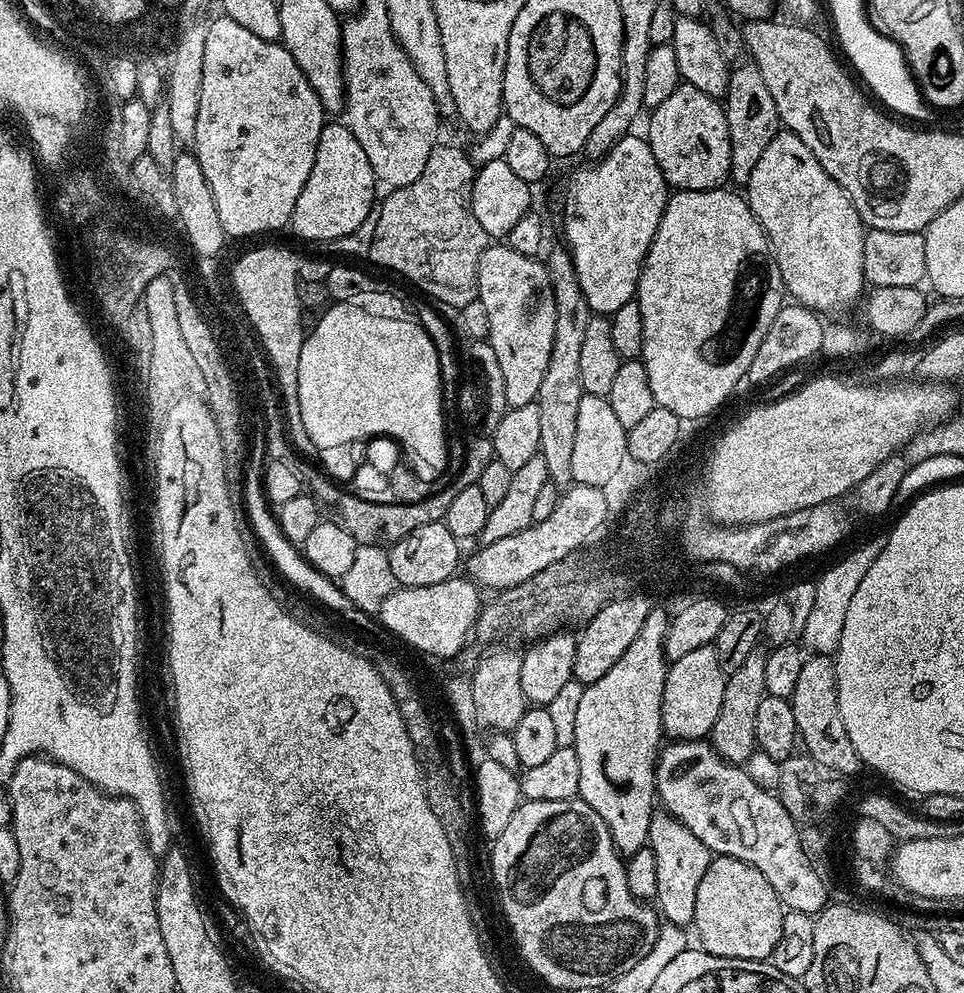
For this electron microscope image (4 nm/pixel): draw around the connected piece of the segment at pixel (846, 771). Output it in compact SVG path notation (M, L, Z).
M812 654L805 659L802 674L798 674L798 686L790 697L794 710L794 722L802 748L815 761L822 762L845 778L852 778L862 761L846 734L846 722L842 722L842 710L838 706L836 689L836 666L829 657Z

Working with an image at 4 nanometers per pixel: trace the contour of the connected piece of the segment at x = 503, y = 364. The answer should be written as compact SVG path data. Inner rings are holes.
M492 242L480 259L476 286L478 299L482 306L486 306L486 314L490 318L487 343L491 344L494 355L498 357L498 366L502 369L505 405L517 408L534 404L538 390L542 387L542 377L546 374L546 365L550 362L550 350L554 346L554 322L558 322L548 265L543 259L518 254L518 250L506 242Z

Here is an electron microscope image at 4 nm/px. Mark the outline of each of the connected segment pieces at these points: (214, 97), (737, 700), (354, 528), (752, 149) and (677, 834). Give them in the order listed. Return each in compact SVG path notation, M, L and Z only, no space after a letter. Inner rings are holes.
M220 14L217 17L213 24L207 25L206 54L202 58L202 98L198 102L198 130L194 141L194 154L202 166L202 174L206 174L206 182L210 182L210 190L214 190L218 218L222 218L222 226L229 237L256 236L259 232L287 229L294 214L294 202L298 202L298 194L302 194L302 186L306 186L306 178L310 178L310 170L314 170L318 138L326 123L326 113L318 94L314 94L306 74L302 74L298 62L294 62L290 50L286 50L283 43L258 38L258 34L238 26L238 22L234 22L226 15Z
M756 647L746 658L746 663L733 672L727 673L722 690L722 707L718 709L718 718L710 733L712 749L729 764L743 765L750 754L758 751L754 725L758 702L766 694L766 662L768 652L763 647Z
M319 475L312 476L309 480L307 477L306 484L311 495L319 500L327 519L342 526L342 530L346 530L346 534L350 534L350 538L354 538L357 545L391 546L406 538L406 534L410 534L418 526L430 526L430 522L443 521L446 510L450 510L450 501L454 499L452 492L457 492L456 488L448 484L441 488L441 492L433 491L426 499L413 504L379 504L377 501L364 500L355 491L333 482L327 475Z
M740 62L729 71L728 89L722 97L722 107L726 114L726 126L730 130L728 175L731 183L740 184L736 186L747 186L750 174L754 174L754 166L758 166L758 158L762 158L766 146L770 146L770 142L774 142L774 138L782 131L778 106L774 106L774 97L770 95L756 64Z
M663 810L653 811L647 847L651 848L658 865L655 903L659 915L669 924L691 925L694 921L694 901L698 898L698 886L702 883L702 874L706 874L714 853L701 840L694 838L694 834L690 834L681 820Z

